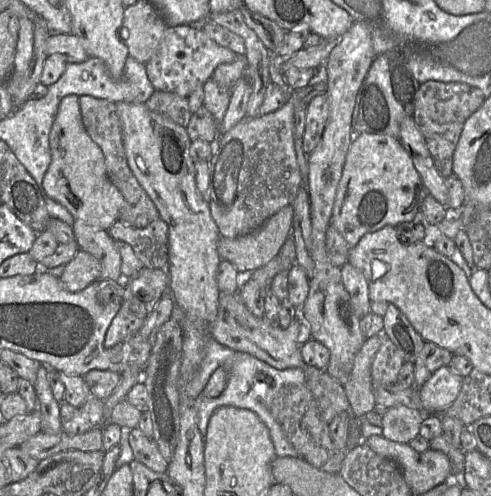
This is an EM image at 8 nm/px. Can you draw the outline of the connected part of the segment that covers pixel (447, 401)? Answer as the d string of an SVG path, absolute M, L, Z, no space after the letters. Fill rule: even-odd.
M443 366L418 389L423 409L428 414L443 412L457 398L463 377L451 366Z

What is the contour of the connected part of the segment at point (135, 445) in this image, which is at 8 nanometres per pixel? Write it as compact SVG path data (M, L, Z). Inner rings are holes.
M138 426L131 429L129 444L134 459L155 472L164 473L167 471L168 462L162 456L154 438L145 435Z

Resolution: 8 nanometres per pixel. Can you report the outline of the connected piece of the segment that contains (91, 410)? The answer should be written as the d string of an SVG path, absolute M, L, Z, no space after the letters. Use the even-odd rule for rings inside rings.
M91 391L80 407L75 407L62 400L60 419L63 431L69 435L85 433L104 425L104 400L97 398Z

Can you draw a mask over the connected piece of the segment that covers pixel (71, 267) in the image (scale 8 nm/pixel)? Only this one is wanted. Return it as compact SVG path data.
M79 248L76 255L65 265L59 279L68 291L77 292L99 280L101 271L98 259Z

